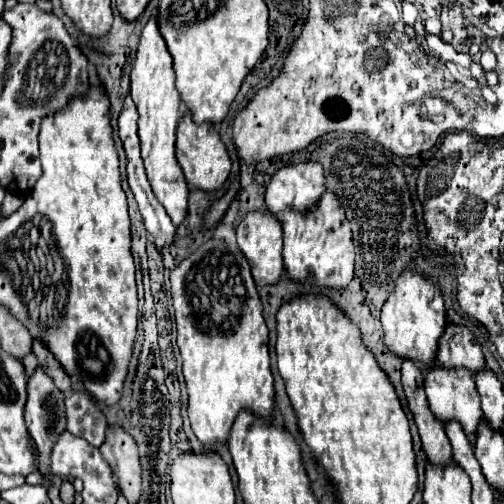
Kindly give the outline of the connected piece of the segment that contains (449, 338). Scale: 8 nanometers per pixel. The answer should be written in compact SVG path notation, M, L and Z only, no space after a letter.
M448 322L448 328L438 344L436 360L442 366L466 366L474 374L484 370L484 354L480 344L474 340L474 334L466 326Z

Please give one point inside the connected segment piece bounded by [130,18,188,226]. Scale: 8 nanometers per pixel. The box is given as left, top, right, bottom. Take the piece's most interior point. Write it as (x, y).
(153, 91)

